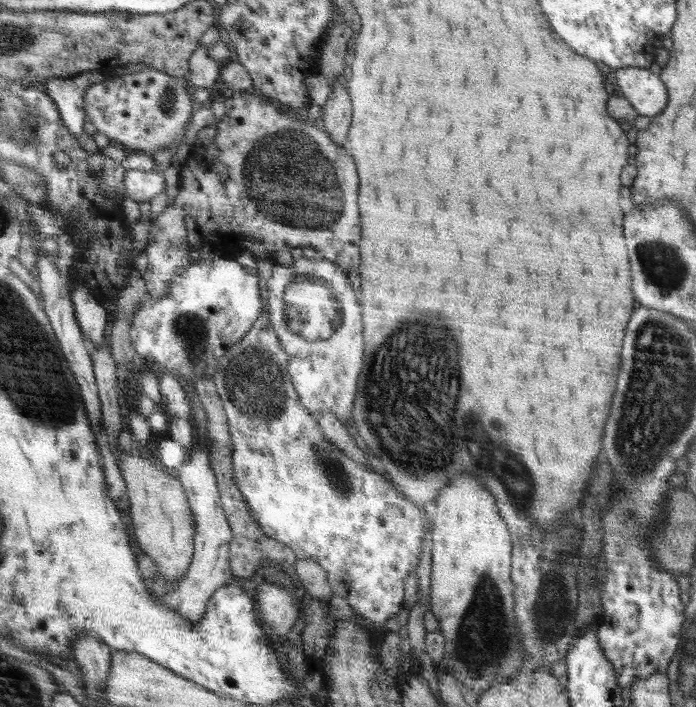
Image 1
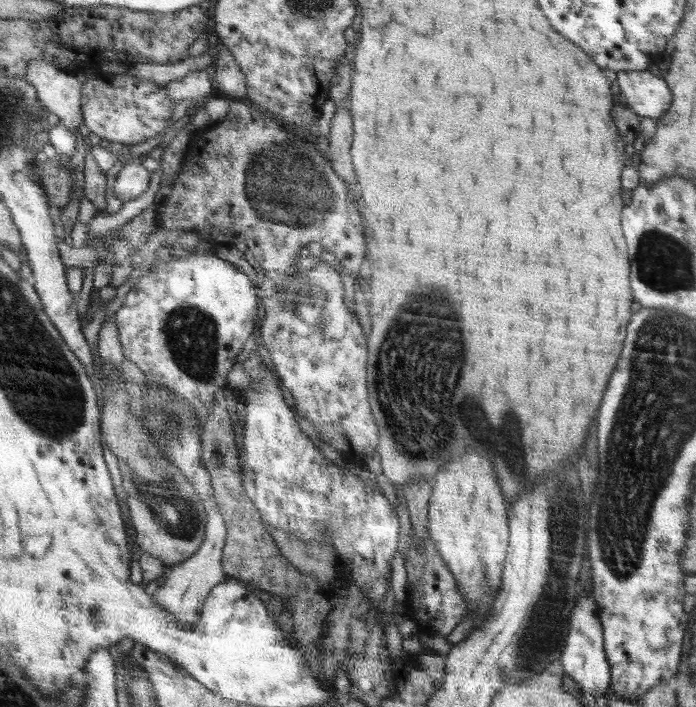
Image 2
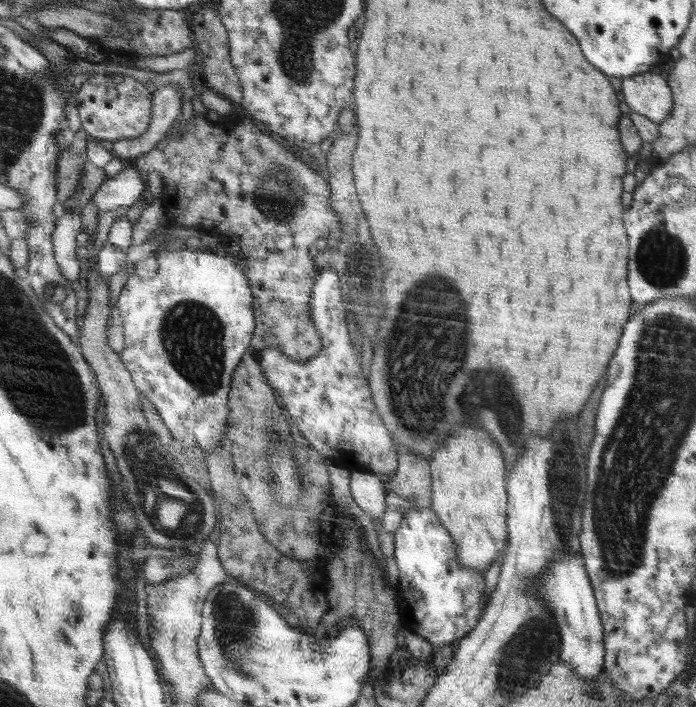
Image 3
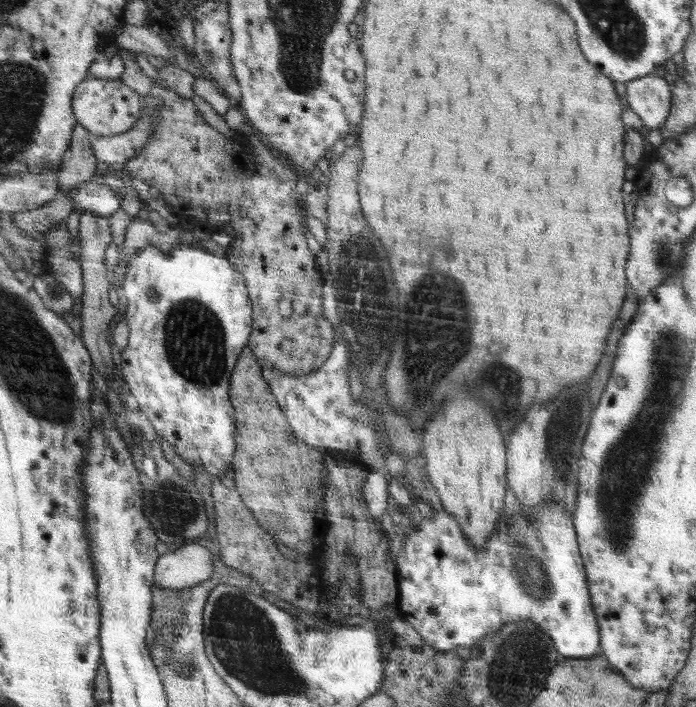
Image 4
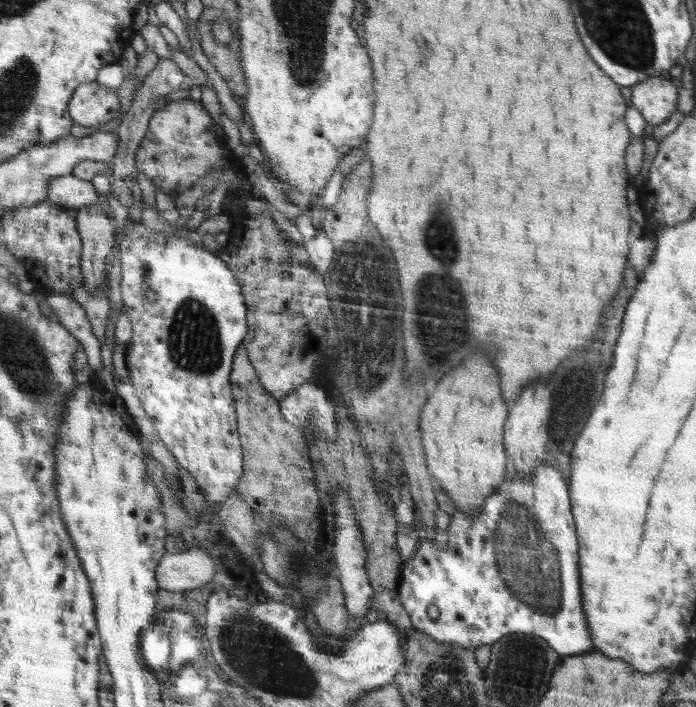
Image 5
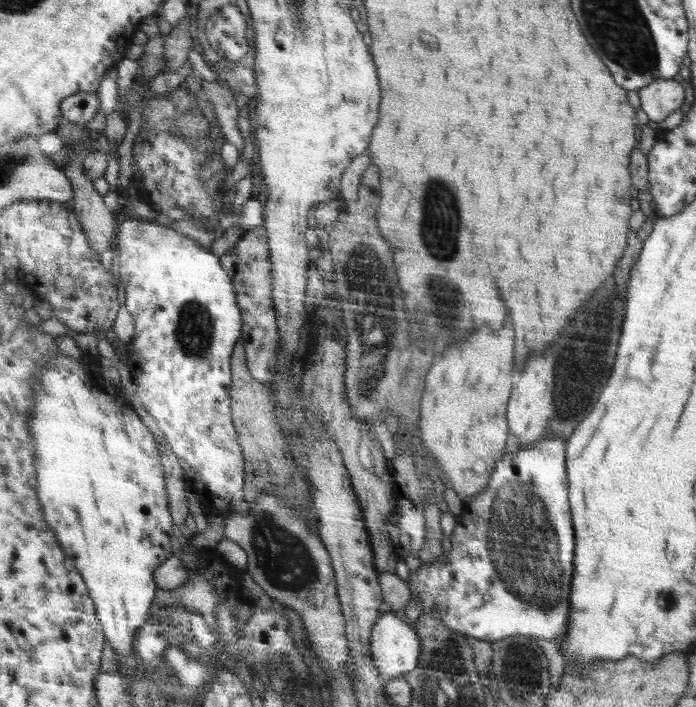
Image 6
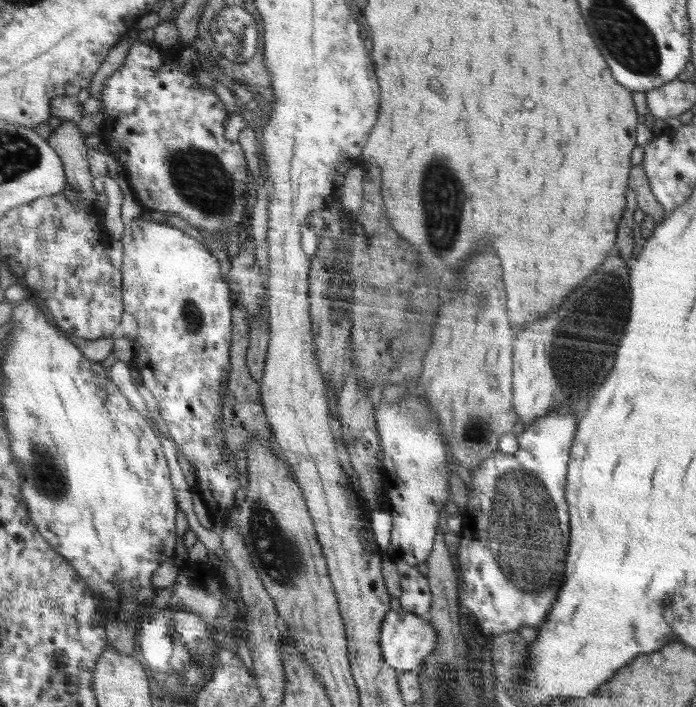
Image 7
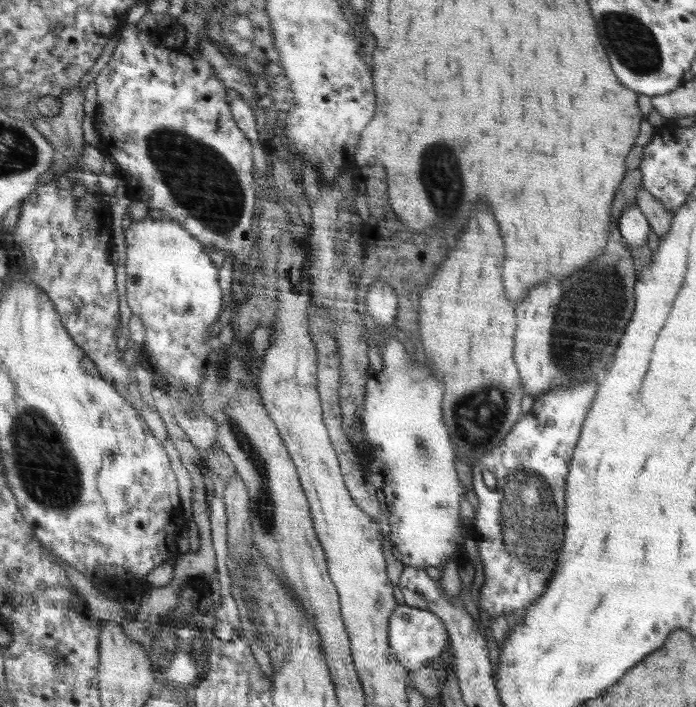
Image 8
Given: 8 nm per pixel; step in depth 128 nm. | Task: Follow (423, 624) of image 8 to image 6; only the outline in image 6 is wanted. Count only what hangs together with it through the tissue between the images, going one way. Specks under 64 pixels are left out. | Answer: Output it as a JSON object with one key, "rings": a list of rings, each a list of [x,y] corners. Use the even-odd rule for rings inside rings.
{"rings":[[[393,611],[386,612],[378,618],[374,623],[374,628],[370,629],[369,658],[376,671],[386,682],[405,676],[416,669],[420,662],[421,650],[422,640],[418,638],[418,632],[398,618]]]}

